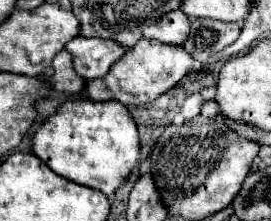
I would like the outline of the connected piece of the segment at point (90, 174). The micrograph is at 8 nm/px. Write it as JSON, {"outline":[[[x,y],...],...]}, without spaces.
{"outline":[[[83,99],[63,103],[61,109],[37,129],[33,153],[55,173],[111,197],[131,175],[141,153],[141,141],[129,109],[119,101]]]}

